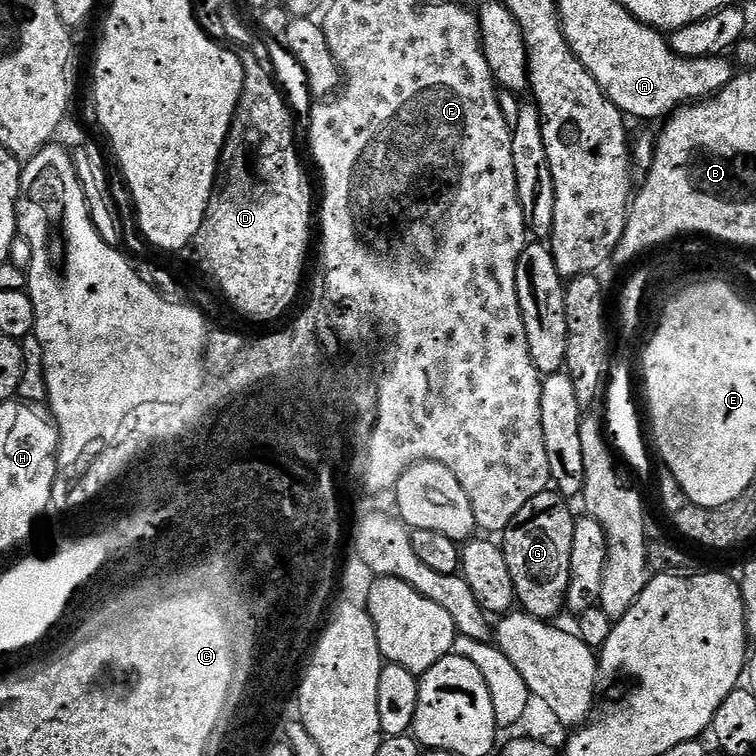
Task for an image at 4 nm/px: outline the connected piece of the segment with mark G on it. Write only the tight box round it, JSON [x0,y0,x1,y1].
[502,490,577,621]

